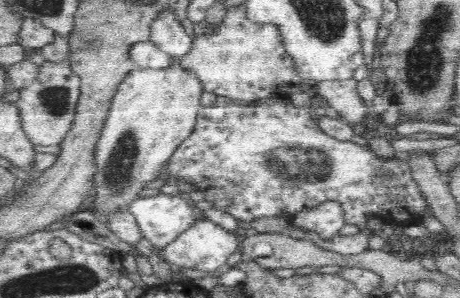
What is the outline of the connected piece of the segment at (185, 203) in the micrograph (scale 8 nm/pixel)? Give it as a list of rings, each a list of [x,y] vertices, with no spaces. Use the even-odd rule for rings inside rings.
[[[158,193],[151,197],[135,198],[133,202],[129,202],[127,209],[137,219],[142,236],[151,242],[153,247],[157,247],[161,251],[171,245],[182,233],[185,233],[202,218],[200,211],[182,194],[170,196]]]

